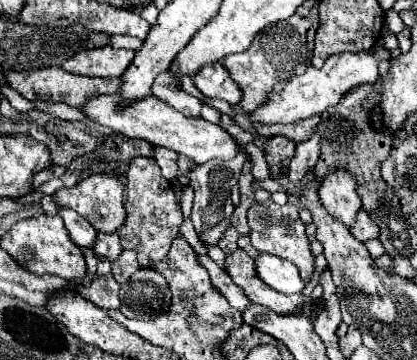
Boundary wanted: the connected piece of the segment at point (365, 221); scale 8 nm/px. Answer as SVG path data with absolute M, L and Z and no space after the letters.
M360 210L358 216L356 216L356 222L354 226L350 228L352 236L358 238L360 242L366 242L366 240L372 240L372 238L378 238L378 224L374 224L374 220L370 218L370 214L366 210Z

